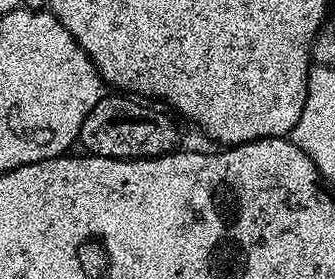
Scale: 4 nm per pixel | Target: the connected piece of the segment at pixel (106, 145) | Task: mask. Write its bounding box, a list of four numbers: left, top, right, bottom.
[78,93,180,158]

